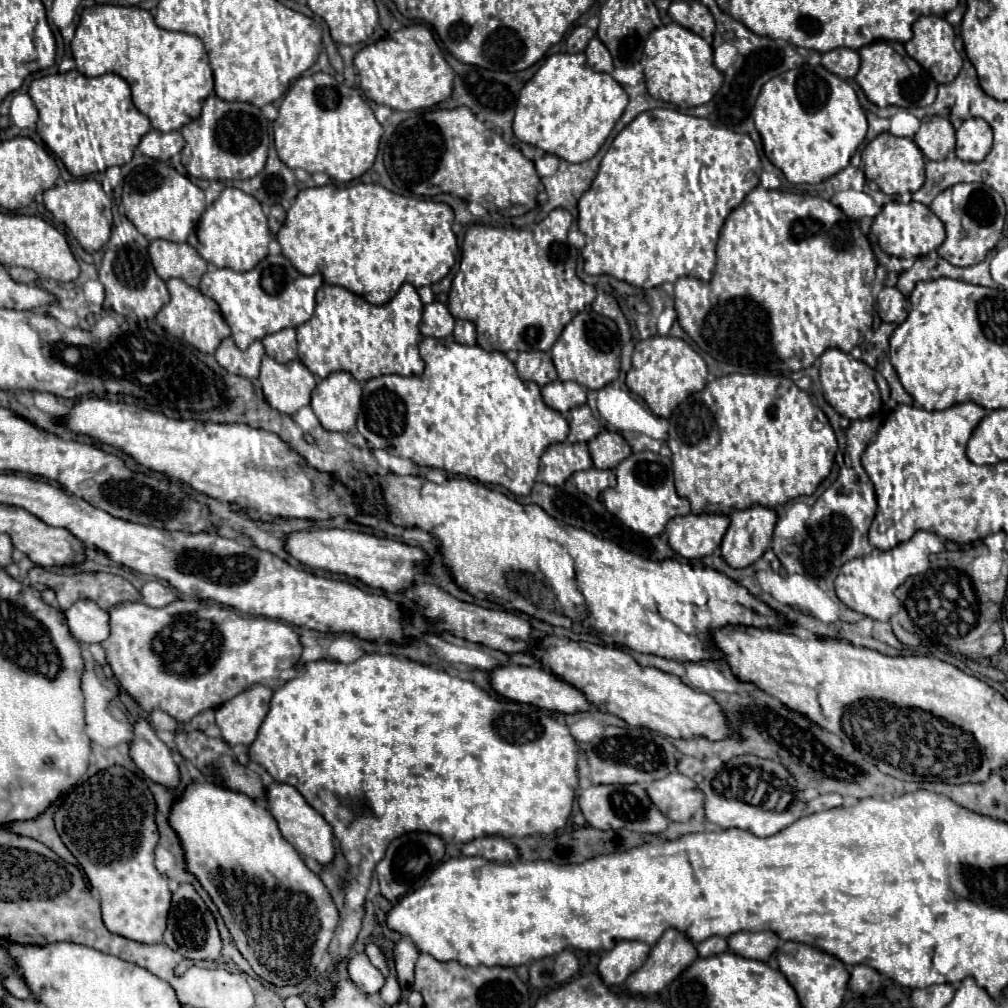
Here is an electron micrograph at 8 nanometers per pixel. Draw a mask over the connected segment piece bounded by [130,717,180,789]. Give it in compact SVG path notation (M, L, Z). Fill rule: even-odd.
M138 717L132 723L132 743L130 743L130 759L134 765L152 781L174 789L178 785L178 765L174 763L170 749L156 737L150 723Z

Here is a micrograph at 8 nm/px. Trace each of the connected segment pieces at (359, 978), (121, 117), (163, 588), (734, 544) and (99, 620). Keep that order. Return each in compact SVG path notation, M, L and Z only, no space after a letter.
M364 951L350 955L346 961L346 969L348 969L350 979L368 995L376 995L380 991L380 987L384 985L382 973L368 961Z
M72 69L66 73L34 79L28 93L38 107L38 135L48 149L58 155L74 177L103 172L112 165L124 165L132 159L140 137L150 131L150 121L132 105L128 83L116 75L86 77Z
M148 581L142 587L140 595L142 595L142 601L146 605L150 605L150 607L164 607L164 605L168 605L168 603L172 603L176 599L172 589L168 585L160 583L160 581Z
M762 505L732 511L730 527L720 545L724 559L736 569L752 565L768 549L776 519L774 509Z
M80 599L66 611L60 611L74 639L84 643L100 643L108 637L108 613L94 601Z

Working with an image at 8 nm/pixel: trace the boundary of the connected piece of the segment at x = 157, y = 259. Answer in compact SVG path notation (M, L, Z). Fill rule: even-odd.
M154 239L150 241L148 255L156 273L164 281L168 281L170 277L178 277L192 287L198 287L200 277L206 273L208 267L198 251L188 243Z

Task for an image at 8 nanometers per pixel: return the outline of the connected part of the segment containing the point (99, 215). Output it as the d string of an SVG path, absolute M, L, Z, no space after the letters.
M82 179L82 181L58 183L52 189L44 191L44 205L58 221L62 221L70 229L70 233L78 239L78 243L84 247L84 251L94 253L110 239L112 201L104 193L104 189L98 181Z

